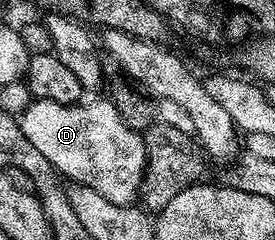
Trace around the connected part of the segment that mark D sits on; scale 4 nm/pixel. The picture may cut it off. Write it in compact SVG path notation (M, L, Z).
M103 98L93 101L92 104L87 103L62 104L52 100L32 99L28 107L17 116L21 134L25 134L25 138L29 138L29 142L33 142L33 146L37 146L37 150L41 150L45 158L49 158L49 162L59 171L61 177L74 184L84 184L97 190L97 194L109 198L109 202L134 205L140 199L139 187L147 165L143 137L123 121L110 99Z

